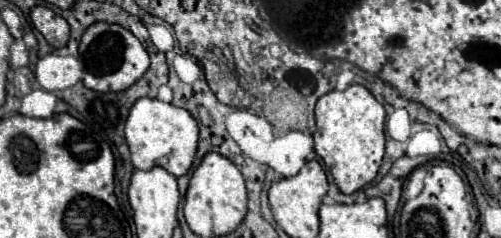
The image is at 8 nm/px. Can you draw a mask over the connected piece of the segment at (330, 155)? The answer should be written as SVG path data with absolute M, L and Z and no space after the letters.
M351 84L347 90L331 90L317 100L315 120L317 130L315 152L325 162L325 168L333 176L343 194L353 194L369 184L381 166L385 154L385 108L375 96L359 84Z

